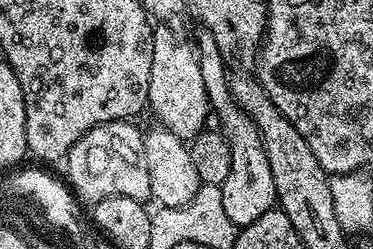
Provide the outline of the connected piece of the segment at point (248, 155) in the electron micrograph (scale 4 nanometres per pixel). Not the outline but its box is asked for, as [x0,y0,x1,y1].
[195,31,277,227]

